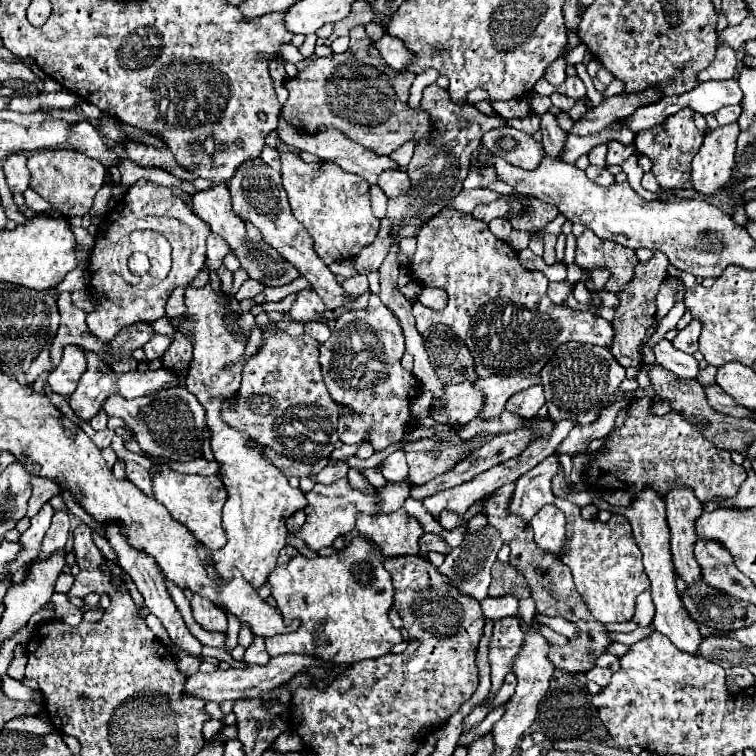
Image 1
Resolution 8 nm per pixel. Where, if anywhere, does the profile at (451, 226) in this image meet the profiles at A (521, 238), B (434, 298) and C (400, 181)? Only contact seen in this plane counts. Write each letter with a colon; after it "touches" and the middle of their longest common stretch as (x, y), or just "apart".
A: touches (511, 246)
B: touches (446, 296)
C: apart

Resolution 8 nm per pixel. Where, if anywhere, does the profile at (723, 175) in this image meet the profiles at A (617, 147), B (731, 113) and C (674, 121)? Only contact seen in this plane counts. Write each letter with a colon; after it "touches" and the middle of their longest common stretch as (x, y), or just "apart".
A: apart
B: touches (728, 123)
C: touches (693, 157)

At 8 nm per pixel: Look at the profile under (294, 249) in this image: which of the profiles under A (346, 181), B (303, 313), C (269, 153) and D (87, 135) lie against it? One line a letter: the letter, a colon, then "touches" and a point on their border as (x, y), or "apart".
A: touches (300, 221)
B: touches (320, 298)
C: touches (268, 164)
D: apart

